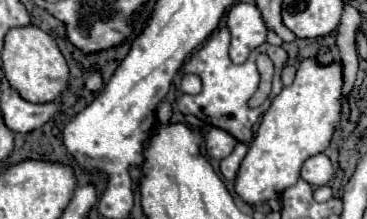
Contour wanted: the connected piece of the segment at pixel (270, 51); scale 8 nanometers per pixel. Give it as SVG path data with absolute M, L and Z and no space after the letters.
M219 28L215 30L209 40L193 54L193 58L183 66L183 74L187 72L193 72L197 76L201 76L201 82L203 82L203 90L197 94L197 96L183 96L183 98L177 98L177 108L183 112L183 114L193 114L197 116L201 122L209 124L209 126L215 126L215 128L221 128L221 130L227 130L231 136L235 136L239 142L243 144L249 144L253 140L253 124L259 120L259 116L267 110L265 106L261 108L249 108L247 106L247 100L255 94L257 86L259 86L259 70L257 70L257 64L255 64L255 58L259 54L267 54L273 64L275 64L275 74L273 74L273 90L267 98L267 106L269 102L281 92L281 70L287 62L287 52L281 48L281 46L271 46L271 44L261 44L259 48L255 48L247 62L245 64L233 64L229 60L229 54L227 54L227 48L229 48L229 30L227 28Z

